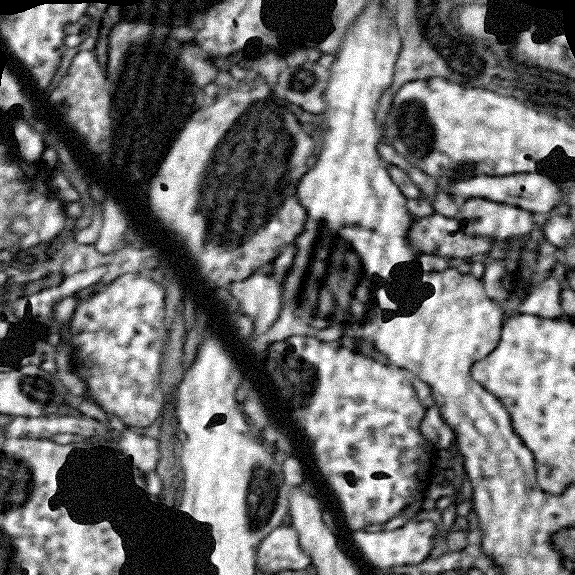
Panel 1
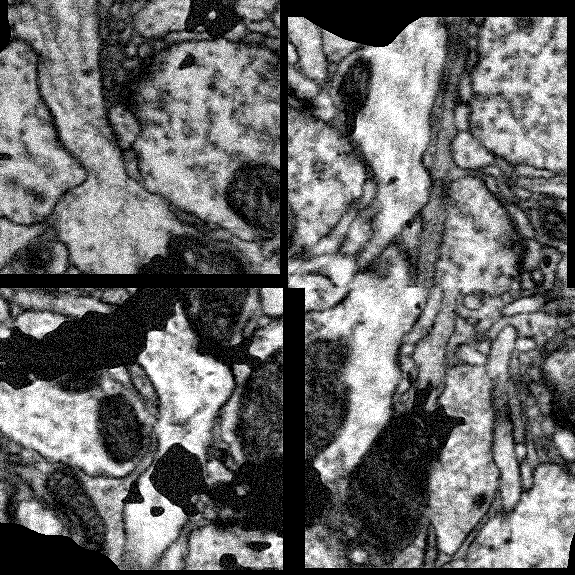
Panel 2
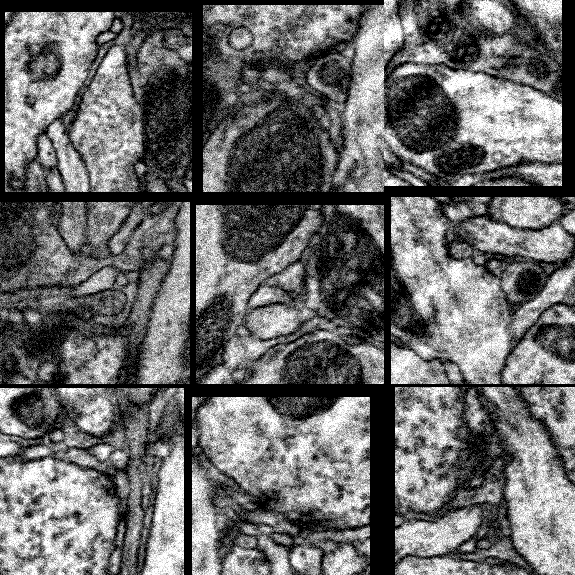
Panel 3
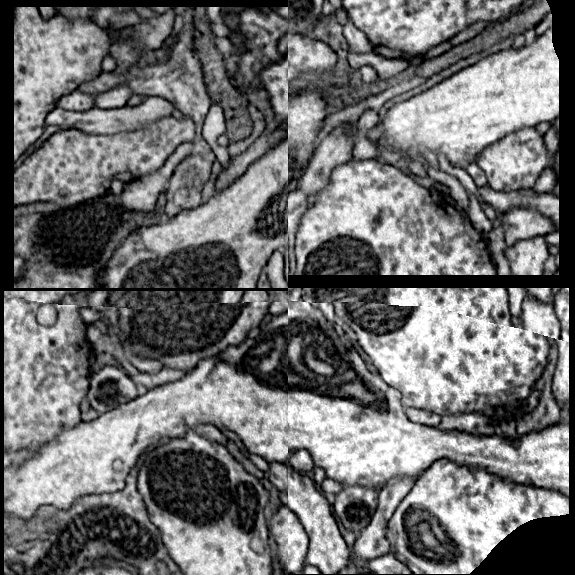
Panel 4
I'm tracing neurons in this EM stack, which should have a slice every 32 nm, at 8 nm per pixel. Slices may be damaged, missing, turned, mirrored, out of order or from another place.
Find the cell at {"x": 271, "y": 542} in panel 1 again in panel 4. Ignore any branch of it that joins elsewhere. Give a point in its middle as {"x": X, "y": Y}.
{"x": 515, "y": 162}

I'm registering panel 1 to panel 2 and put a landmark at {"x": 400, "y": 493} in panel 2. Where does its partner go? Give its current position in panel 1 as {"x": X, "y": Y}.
{"x": 138, "y": 105}

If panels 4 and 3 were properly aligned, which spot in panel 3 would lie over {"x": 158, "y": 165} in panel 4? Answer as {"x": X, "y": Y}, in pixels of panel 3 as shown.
{"x": 125, "y": 214}

